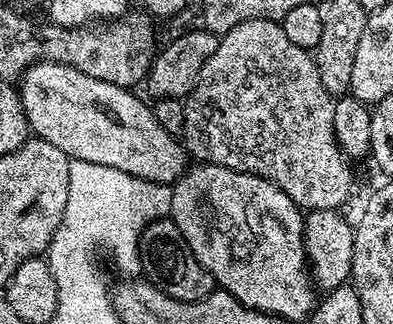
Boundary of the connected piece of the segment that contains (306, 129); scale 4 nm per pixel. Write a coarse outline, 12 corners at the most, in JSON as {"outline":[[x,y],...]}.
{"outline":[[280,21],[220,35],[184,99],[202,163],[337,210],[353,166]]}

